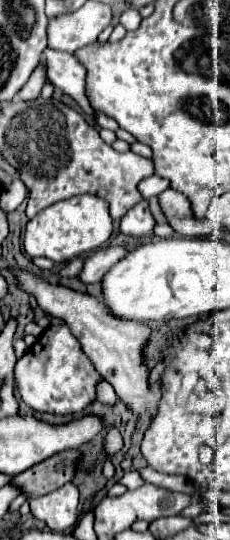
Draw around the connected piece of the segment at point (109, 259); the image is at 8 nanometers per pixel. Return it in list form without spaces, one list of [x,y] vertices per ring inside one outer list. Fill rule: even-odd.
[[[109,246],[109,248],[101,248],[97,252],[91,252],[85,258],[85,266],[79,274],[81,280],[87,284],[101,282],[101,278],[109,272],[109,268],[115,266],[115,262],[119,262],[125,254],[127,254],[125,246]]]

